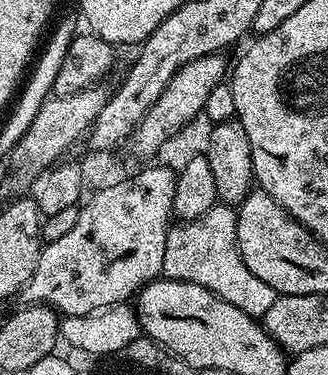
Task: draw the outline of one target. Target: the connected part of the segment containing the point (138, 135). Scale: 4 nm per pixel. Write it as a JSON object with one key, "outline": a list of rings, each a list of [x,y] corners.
{"outline":[[[224,55],[204,56],[203,58],[195,58],[195,62],[187,62],[187,66],[183,66],[173,75],[171,82],[167,82],[167,90],[163,90],[163,94],[159,94],[159,102],[155,102],[155,106],[151,106],[151,110],[147,110],[147,114],[143,118],[143,122],[139,122],[139,126],[133,131],[131,137],[132,143],[137,143],[137,148],[141,152],[158,153],[163,146],[163,142],[175,135],[185,124],[191,123],[197,116],[202,115],[206,111],[205,103],[209,100],[209,95],[217,88],[217,83],[221,79],[226,79],[227,64],[225,68]]]}

